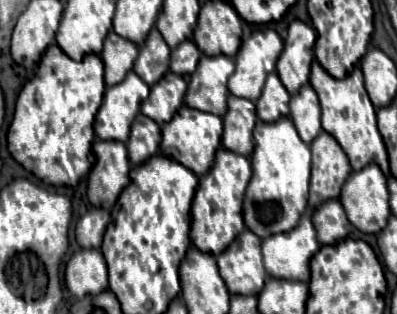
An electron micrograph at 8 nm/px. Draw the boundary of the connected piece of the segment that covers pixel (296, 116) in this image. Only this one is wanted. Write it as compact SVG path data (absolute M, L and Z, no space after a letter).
M310 84L302 86L298 94L290 98L290 118L300 134L300 138L310 144L320 132L320 102L316 98L316 92L312 90Z

